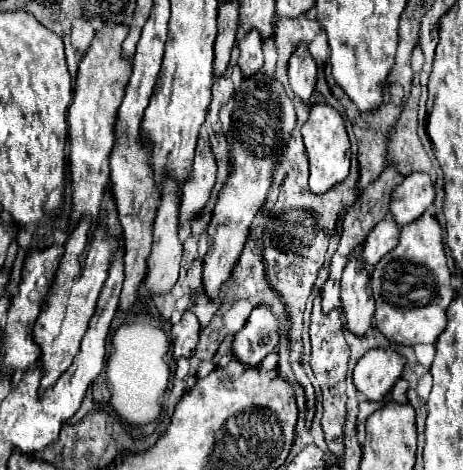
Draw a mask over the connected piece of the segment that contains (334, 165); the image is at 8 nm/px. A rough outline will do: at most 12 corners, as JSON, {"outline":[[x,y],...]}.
{"outline":[[311,106],[301,128],[309,188],[325,194],[349,174],[345,122],[333,106]]}

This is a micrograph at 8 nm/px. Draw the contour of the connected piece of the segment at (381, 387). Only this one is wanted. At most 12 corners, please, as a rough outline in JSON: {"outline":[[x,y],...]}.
{"outline":[[391,348],[369,350],[353,370],[355,388],[381,402],[405,368]]}

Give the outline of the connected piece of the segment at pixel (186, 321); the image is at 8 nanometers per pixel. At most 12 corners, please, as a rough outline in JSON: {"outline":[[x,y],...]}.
{"outline":[[191,310],[171,328],[175,358],[191,358],[201,324]]}

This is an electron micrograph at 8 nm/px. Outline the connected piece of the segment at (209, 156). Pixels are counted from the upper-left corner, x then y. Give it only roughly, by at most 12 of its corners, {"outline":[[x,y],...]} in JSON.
{"outline":[[207,140],[197,142],[181,188],[181,222],[197,216],[215,184],[217,162]]}

